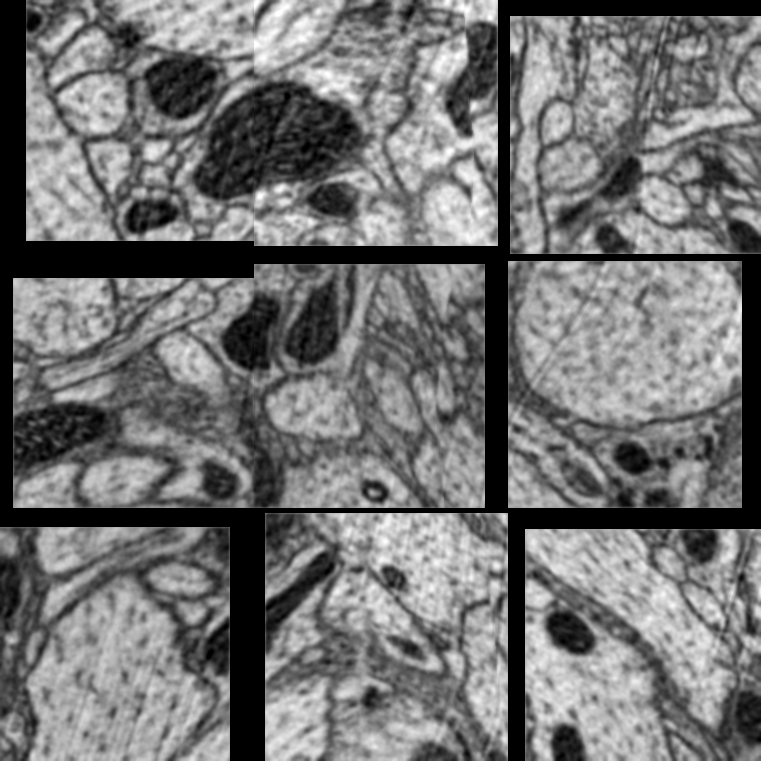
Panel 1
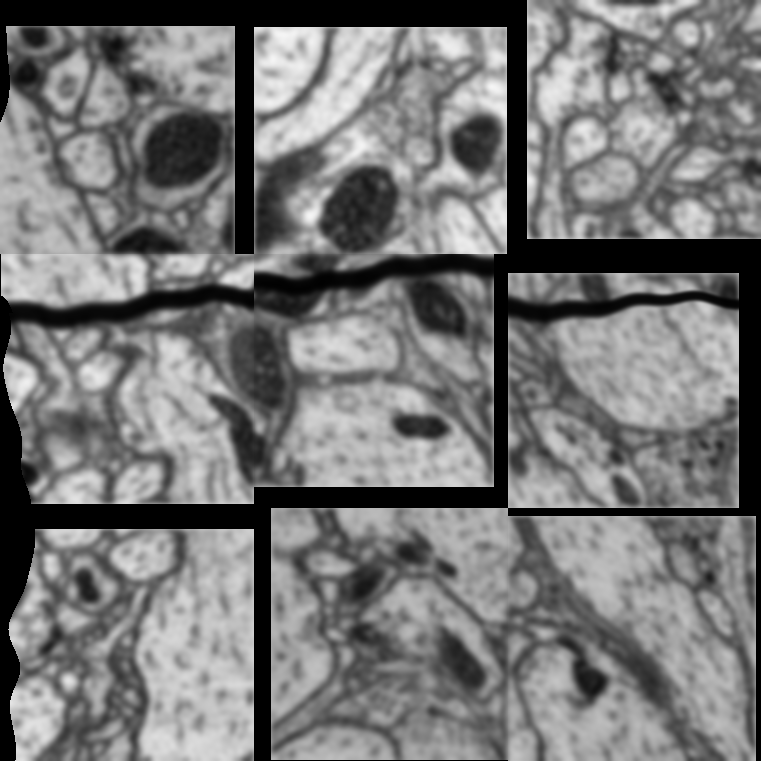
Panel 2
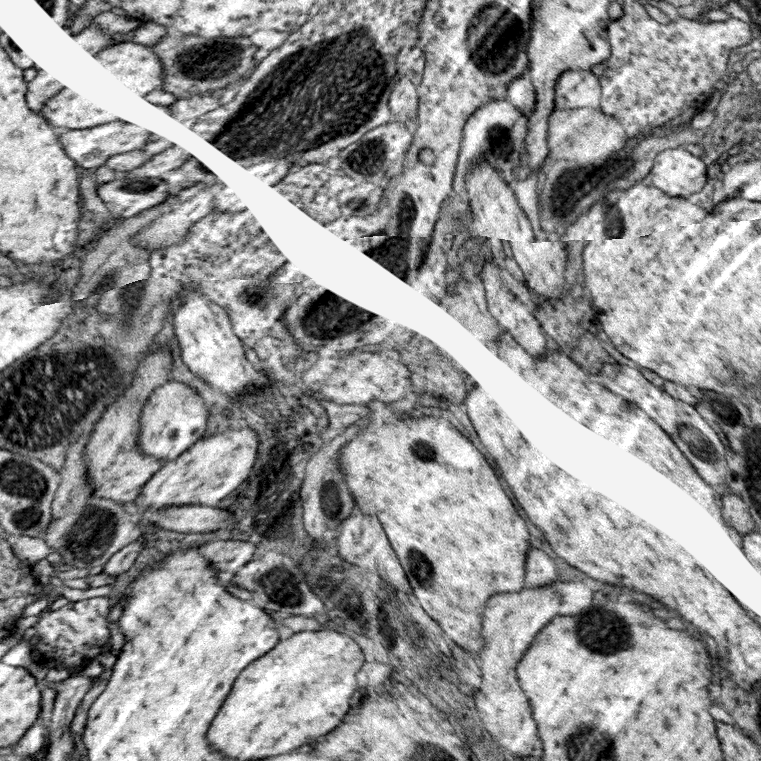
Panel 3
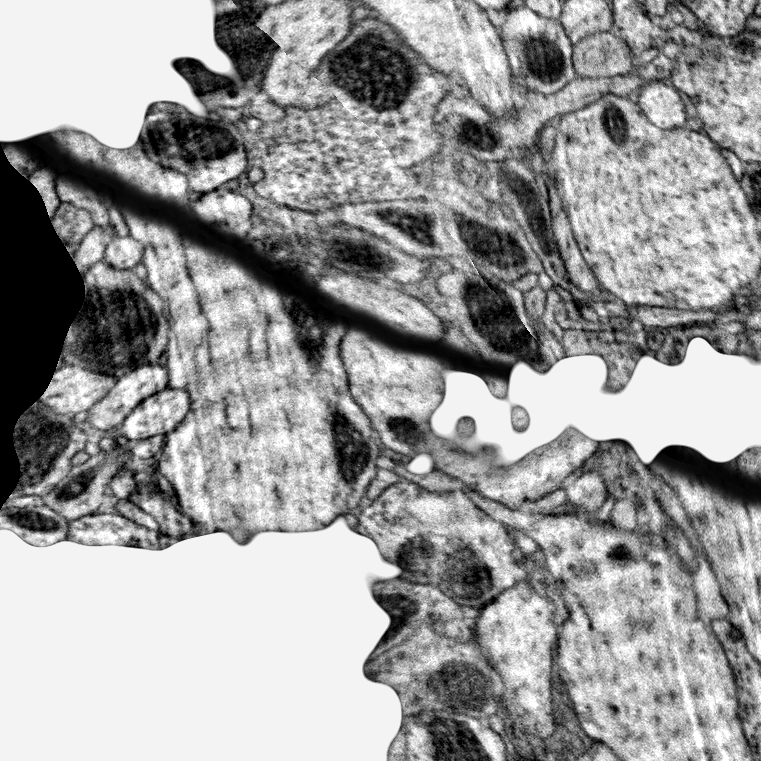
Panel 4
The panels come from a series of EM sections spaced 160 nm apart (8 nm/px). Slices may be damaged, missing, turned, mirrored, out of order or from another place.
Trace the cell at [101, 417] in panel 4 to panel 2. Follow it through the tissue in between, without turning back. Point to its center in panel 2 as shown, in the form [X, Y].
[144, 478]

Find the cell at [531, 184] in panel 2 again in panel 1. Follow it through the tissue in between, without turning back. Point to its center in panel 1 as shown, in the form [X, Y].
[489, 135]

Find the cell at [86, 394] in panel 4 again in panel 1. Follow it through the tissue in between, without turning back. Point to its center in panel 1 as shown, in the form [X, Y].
[47, 500]

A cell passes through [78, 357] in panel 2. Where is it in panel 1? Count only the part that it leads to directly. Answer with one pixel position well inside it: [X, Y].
[186, 304]

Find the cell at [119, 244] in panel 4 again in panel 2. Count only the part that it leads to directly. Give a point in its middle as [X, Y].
[103, 368]

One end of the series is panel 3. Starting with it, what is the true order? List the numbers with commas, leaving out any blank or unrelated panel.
3, 1, 2, 4

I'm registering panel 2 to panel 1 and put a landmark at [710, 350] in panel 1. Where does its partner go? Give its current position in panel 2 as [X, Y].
[721, 378]

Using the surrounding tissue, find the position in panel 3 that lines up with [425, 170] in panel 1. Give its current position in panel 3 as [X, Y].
[444, 113]

